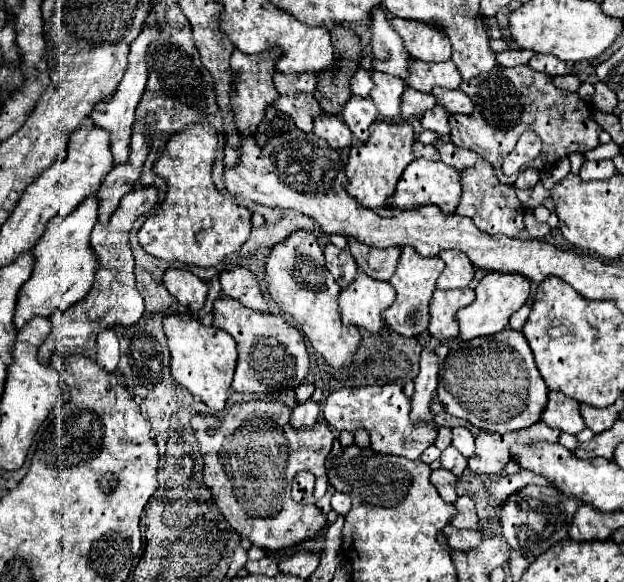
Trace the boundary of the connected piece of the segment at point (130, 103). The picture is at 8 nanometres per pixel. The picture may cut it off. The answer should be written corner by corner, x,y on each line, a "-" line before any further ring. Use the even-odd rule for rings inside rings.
157,22
153,24
145,24
143,32
137,36
137,40
131,44
131,52
129,52
129,68
123,76
123,80
119,82
117,90
109,96
103,98
101,102
97,102
97,110
93,110
91,118
93,124
101,126
103,130
107,130
111,134
111,152
113,152
113,160
115,164
123,164
129,158
129,142
131,142
131,124
135,120
135,108
145,92
145,84
147,84
147,64
145,64
145,56
147,56
147,48
153,42
153,38
157,38

